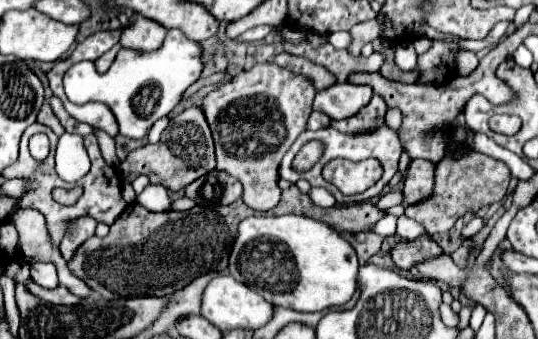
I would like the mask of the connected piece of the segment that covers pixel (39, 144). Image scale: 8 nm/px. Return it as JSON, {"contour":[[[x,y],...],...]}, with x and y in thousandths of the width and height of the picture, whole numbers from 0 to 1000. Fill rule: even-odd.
{"contour":[[[80,392],[65,395],[54,413],[54,442],[61,466],[86,469],[93,448],[91,407]]]}

